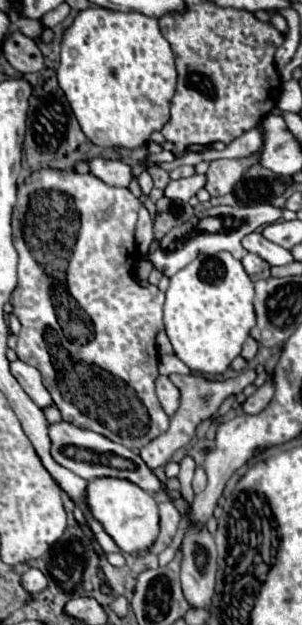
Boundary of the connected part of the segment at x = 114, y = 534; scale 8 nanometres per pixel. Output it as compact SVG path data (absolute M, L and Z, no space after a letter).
M95 478L87 484L87 508L103 530L115 540L123 552L147 552L159 534L159 512L153 494L123 478Z

